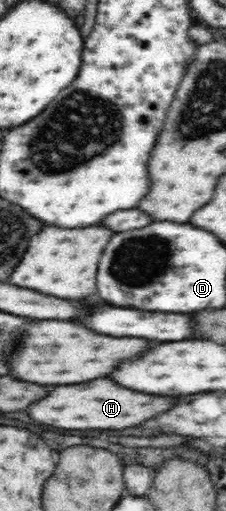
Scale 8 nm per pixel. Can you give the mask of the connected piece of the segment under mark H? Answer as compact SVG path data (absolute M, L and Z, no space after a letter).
M105 378L87 384L57 386L49 398L31 406L29 414L39 422L67 430L125 430L141 426L143 420L151 420L151 416L155 416L155 412L163 412L167 404L171 404L169 396L131 392L127 388L119 388L119 384L111 384L111 380Z

